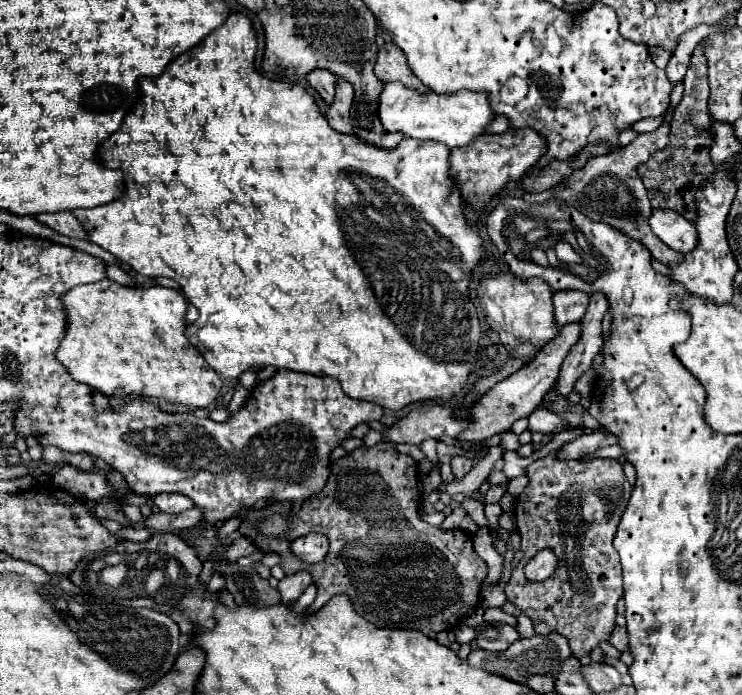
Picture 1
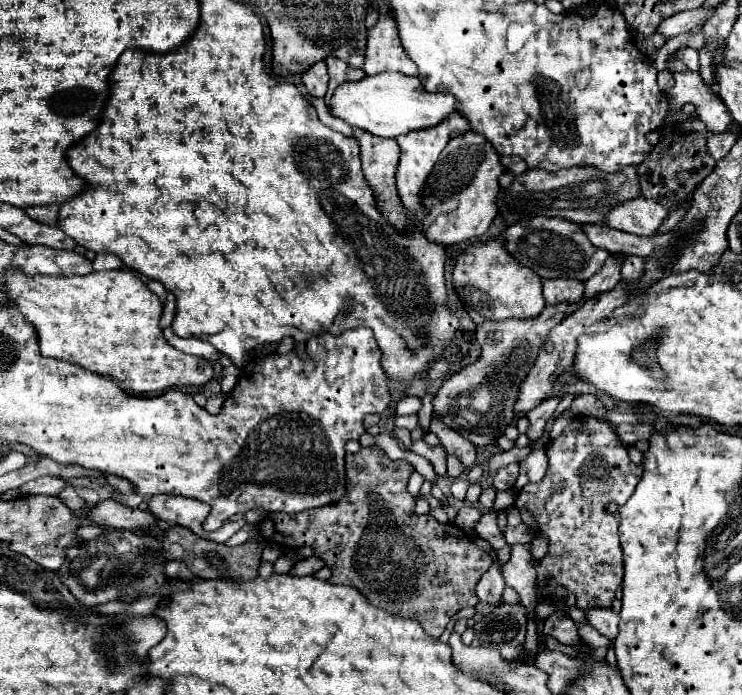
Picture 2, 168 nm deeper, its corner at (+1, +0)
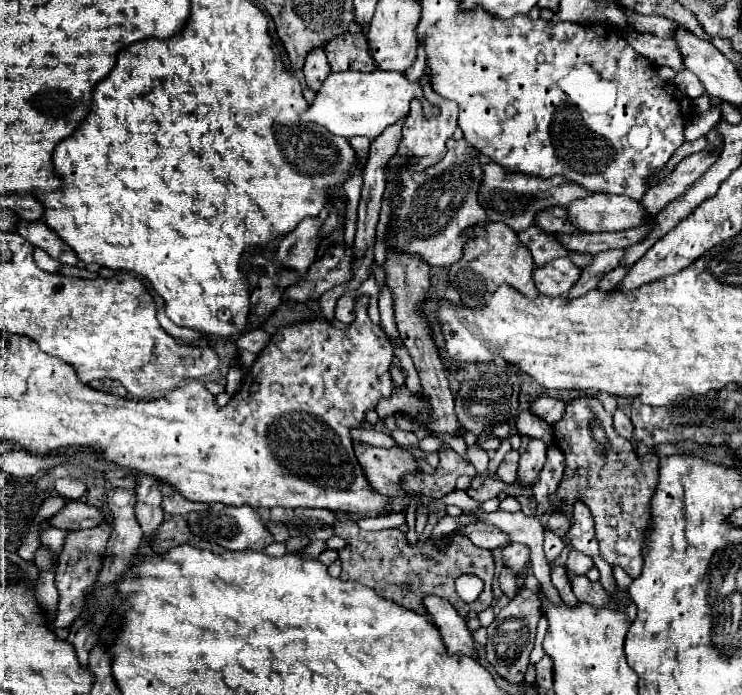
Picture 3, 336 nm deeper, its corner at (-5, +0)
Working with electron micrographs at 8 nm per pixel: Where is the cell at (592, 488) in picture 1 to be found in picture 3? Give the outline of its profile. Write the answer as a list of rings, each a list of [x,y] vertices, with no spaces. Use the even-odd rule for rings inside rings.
[[[581,395],[565,403],[563,417],[553,423],[555,441],[567,457],[567,469],[557,493],[553,495],[553,509],[565,511],[571,519],[571,507],[581,497],[591,509],[601,555],[611,565],[621,565],[627,573],[641,573],[643,545],[651,519],[651,499],[659,479],[659,455],[647,453],[639,459],[631,443],[619,437],[613,429],[611,415],[593,395]]]

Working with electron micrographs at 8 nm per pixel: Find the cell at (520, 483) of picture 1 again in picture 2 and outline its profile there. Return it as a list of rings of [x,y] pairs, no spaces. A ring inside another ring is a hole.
[[[533,449],[531,455],[519,463],[521,471],[519,471],[519,479],[515,483],[515,489],[523,489],[527,483],[533,481],[541,481],[545,471],[547,471],[547,455],[543,449]]]

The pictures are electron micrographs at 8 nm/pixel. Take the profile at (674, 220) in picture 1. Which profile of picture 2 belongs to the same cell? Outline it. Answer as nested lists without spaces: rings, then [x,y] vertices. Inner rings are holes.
[[[639,197],[611,209],[607,213],[605,223],[613,229],[621,229],[639,237],[653,237],[657,235],[667,215],[669,215],[669,209],[665,209],[661,203]]]

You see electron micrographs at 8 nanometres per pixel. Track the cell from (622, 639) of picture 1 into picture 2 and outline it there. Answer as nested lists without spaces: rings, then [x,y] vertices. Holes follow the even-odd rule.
[[[591,609],[591,611],[587,611],[587,621],[591,627],[595,627],[607,639],[617,637],[619,613],[615,613],[613,609]]]

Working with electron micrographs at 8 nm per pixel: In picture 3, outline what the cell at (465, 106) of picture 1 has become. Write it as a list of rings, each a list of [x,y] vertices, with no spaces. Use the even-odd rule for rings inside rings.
[[[375,69],[371,73],[361,71],[345,71],[335,73],[331,71],[321,89],[315,95],[315,101],[309,105],[309,109],[301,115],[301,121],[317,123],[325,129],[329,129],[333,135],[341,135],[345,139],[351,139],[355,135],[363,135],[369,139],[375,139],[383,133],[383,129],[391,123],[397,123],[401,117],[409,113],[411,99],[417,97],[423,103],[425,115],[437,115],[439,109],[433,107],[429,101],[425,101],[419,83],[409,81],[399,71],[381,71]]]

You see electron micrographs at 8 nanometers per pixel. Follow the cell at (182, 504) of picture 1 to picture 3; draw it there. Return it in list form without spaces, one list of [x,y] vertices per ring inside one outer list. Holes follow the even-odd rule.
[[[173,493],[173,495],[167,495],[163,499],[163,511],[171,513],[171,515],[187,515],[191,511],[205,511],[205,503],[189,503],[189,499],[181,499],[181,495]]]

